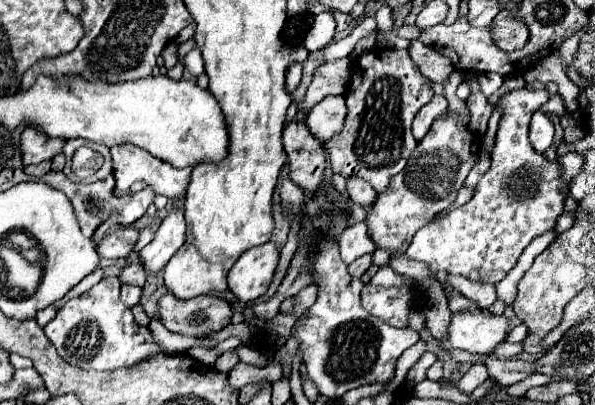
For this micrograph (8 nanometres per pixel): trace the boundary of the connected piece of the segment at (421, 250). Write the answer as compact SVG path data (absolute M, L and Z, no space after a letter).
M545 89L514 90L508 96L502 98L500 106L504 108L504 116L498 126L496 144L492 148L492 166L482 176L480 184L474 190L474 196L468 204L454 208L450 214L446 214L440 220L434 220L426 224L410 244L406 256L412 260L422 260L428 264L430 272L436 274L438 270L450 272L450 274L462 274L468 276L474 282L488 282L498 284L518 262L522 250L540 234L554 228L556 218L564 210L564 200L568 196L568 184L562 184L562 168L556 160L548 160L544 154L534 152L530 140L528 140L528 126L534 112L538 112L549 96Z

